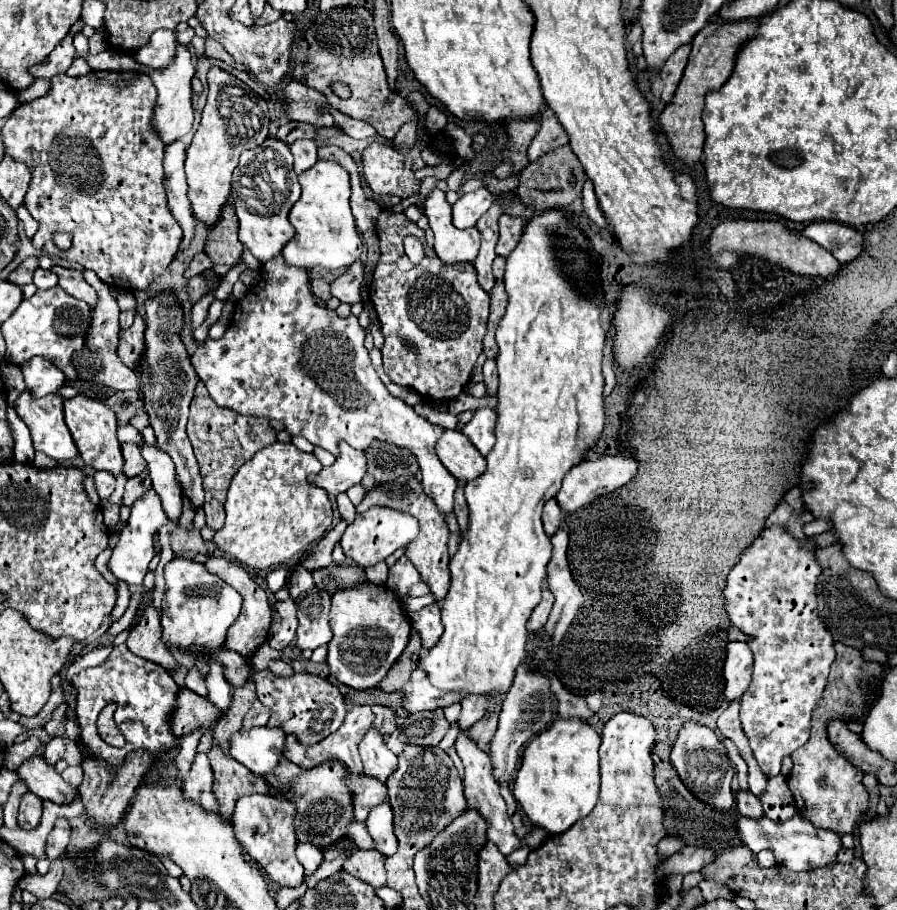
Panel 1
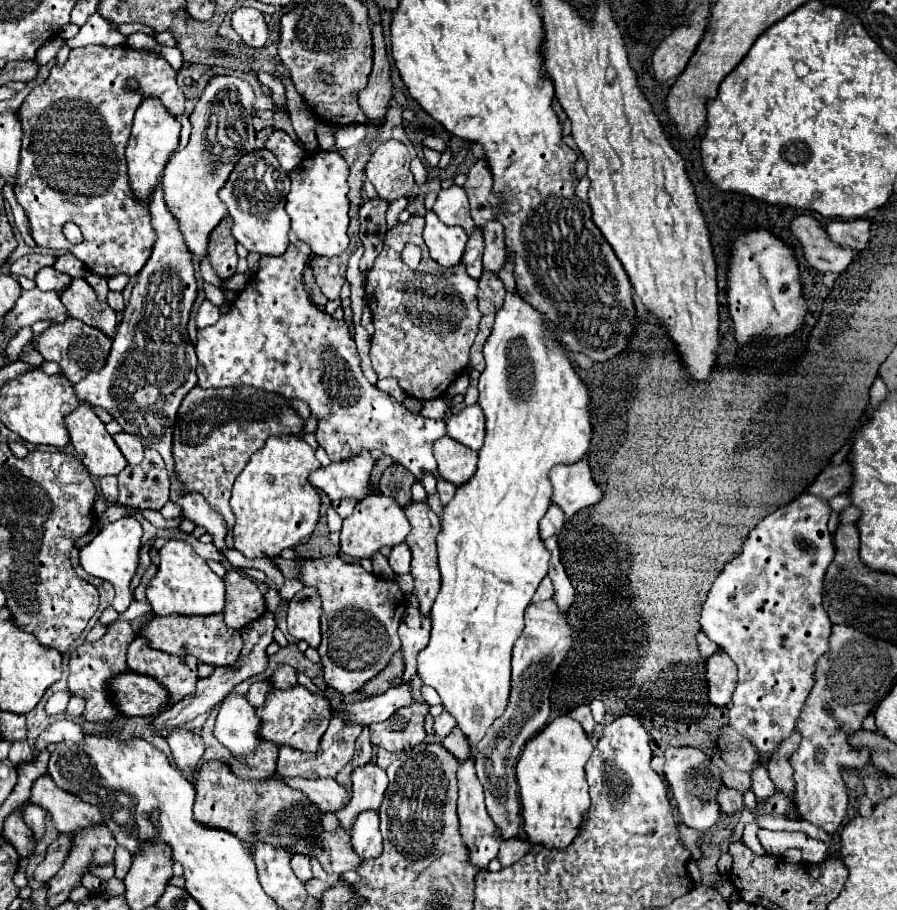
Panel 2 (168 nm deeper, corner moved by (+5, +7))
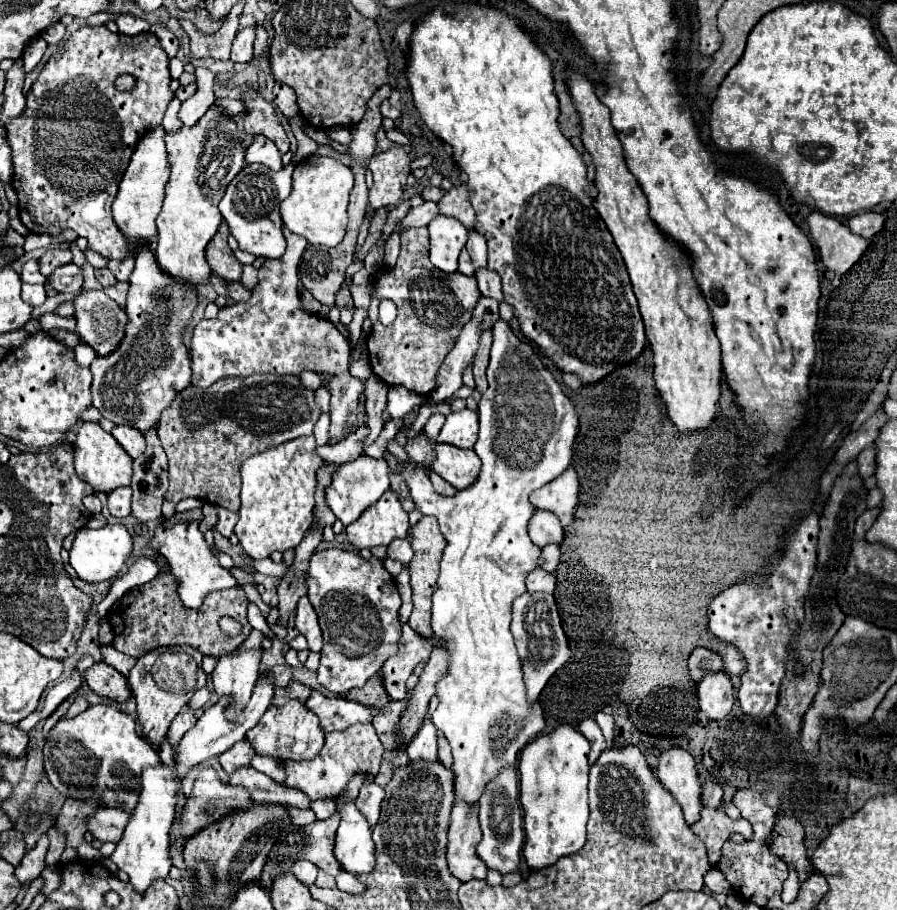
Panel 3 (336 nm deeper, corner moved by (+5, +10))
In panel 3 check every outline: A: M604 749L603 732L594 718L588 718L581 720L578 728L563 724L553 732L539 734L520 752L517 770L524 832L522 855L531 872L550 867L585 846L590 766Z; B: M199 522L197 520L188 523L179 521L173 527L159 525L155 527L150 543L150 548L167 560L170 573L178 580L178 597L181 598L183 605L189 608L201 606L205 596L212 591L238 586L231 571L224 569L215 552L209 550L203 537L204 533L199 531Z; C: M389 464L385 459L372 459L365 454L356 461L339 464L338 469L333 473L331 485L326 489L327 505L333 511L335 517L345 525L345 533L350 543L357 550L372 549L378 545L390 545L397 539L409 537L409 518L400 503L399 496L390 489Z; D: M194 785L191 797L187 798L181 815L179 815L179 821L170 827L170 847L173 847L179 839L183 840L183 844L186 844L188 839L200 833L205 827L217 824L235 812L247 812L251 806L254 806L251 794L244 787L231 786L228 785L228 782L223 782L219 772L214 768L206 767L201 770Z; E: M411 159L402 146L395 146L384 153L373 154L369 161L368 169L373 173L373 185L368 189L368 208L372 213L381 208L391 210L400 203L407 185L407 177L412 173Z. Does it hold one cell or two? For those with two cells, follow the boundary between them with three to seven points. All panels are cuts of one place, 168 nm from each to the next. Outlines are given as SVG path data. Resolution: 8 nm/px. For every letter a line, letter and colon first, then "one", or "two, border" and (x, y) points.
A: two, border (578, 728), (579, 732), (589, 743), (587, 761), (590, 765)
B: one
C: two, border (389, 489), (367, 508), (346, 528)
D: one
E: one

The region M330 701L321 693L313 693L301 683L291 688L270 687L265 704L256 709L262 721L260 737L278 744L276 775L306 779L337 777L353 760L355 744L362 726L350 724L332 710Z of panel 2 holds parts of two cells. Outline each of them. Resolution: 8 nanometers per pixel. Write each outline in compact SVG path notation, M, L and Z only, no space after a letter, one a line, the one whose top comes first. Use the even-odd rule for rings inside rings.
M301 683L287 689L270 687L265 704L256 709L256 714L262 721L261 739L273 741L278 747L287 745L305 752L317 751L321 737L334 716L329 702L323 694L310 692Z
M335 711L329 727L327 727L325 734L321 737L317 751L305 752L287 745L280 747L276 775L278 777L301 777L306 779L337 777L337 774L353 760L356 740L361 734L361 731L362 726L347 723L347 721L342 719L342 716Z

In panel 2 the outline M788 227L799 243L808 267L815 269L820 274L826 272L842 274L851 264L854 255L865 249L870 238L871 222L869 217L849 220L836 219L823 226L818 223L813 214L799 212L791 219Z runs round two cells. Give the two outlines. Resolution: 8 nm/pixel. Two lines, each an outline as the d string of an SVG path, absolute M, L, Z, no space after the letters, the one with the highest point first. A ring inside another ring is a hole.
M797 213L788 227L799 243L808 267L820 274L826 272L842 274L851 264L855 255L853 250L831 242L824 226L818 223L813 214Z
M870 218L836 219L824 226L831 242L841 247L849 247L853 252L864 250L870 238Z

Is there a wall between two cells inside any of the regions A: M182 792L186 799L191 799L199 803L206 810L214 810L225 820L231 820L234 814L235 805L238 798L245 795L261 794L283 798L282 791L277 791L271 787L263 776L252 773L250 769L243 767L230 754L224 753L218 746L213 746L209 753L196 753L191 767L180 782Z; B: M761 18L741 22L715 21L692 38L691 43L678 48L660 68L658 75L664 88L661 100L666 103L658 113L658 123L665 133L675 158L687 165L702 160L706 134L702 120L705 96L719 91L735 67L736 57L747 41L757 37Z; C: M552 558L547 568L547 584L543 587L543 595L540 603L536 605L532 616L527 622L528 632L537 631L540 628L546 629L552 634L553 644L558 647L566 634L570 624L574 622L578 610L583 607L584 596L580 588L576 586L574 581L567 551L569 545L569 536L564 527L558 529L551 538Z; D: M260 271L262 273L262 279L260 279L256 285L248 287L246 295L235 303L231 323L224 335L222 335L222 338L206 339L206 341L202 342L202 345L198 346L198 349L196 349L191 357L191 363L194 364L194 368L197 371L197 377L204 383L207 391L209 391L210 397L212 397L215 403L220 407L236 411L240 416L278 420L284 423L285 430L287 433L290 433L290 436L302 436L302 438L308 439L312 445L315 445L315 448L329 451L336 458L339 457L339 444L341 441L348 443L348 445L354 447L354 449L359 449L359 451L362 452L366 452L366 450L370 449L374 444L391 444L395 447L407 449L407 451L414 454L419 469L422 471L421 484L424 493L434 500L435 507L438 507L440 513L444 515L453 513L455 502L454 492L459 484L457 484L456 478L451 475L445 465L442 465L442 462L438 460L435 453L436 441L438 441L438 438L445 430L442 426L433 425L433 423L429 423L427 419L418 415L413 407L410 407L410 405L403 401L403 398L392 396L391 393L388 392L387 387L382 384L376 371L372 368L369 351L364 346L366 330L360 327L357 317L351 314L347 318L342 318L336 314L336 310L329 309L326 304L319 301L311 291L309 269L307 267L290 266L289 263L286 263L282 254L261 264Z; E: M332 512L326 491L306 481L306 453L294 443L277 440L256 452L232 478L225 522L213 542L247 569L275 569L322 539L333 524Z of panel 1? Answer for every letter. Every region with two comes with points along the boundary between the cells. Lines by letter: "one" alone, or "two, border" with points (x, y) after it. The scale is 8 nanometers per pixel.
A: two, border (207, 754), (213, 775), (212, 792), (217, 803), (217, 812)
B: two, border (691, 43), (682, 76), (667, 104)
C: two, border (546, 584), (554, 600), (543, 628)
D: one
E: one

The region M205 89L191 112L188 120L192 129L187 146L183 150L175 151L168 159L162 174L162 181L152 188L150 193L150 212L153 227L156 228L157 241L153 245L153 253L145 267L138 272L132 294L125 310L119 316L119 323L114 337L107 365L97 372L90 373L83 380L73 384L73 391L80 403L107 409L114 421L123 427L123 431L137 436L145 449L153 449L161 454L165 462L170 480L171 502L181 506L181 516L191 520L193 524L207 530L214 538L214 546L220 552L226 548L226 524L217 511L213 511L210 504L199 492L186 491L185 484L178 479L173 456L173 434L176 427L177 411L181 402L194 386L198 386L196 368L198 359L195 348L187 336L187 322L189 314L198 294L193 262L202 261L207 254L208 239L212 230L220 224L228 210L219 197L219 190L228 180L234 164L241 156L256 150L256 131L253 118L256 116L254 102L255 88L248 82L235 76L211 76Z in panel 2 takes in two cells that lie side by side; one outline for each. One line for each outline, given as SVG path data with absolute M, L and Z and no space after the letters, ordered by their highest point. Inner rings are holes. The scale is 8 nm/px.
M236 75L211 76L208 81L199 97L195 110L188 117L192 126L188 144L183 150L171 154L171 158L168 159L164 168L161 181L164 198L169 209L179 221L187 249L191 252L192 257L199 262L207 254L209 235L228 213L225 204L219 197L219 190L228 180L234 164L237 164L241 156L256 150L256 131L253 126L253 118L257 112L253 104L256 99L256 89Z
M162 183L152 188L150 212L157 241L145 267L138 272L132 294L119 316L107 365L73 384L80 403L107 409L123 431L137 436L145 449L161 454L170 480L171 502L181 506L181 516L207 530L220 552L226 548L226 524L199 492L186 491L178 479L173 456L177 411L194 386L198 386L195 348L187 336L189 314L198 294L191 252L181 227L164 198Z

